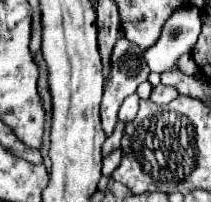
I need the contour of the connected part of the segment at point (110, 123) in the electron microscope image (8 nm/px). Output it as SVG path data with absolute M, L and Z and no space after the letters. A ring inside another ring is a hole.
M123 33L115 41L115 49L111 51L111 73L105 81L105 93L101 101L101 123L107 135L113 133L117 123L119 105L125 97L137 91L137 87L147 81L149 69L143 61L143 51L137 45L131 45Z

